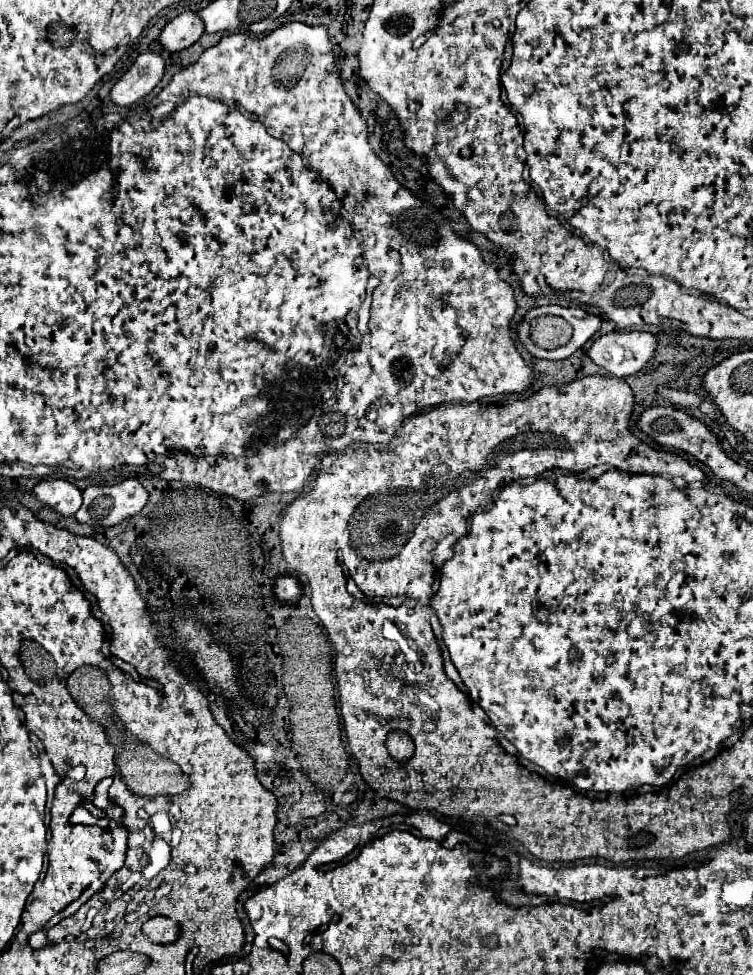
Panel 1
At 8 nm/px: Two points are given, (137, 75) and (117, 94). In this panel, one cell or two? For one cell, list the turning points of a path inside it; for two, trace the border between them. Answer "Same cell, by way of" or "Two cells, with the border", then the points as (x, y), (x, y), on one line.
Same cell, by way of (126, 86)

